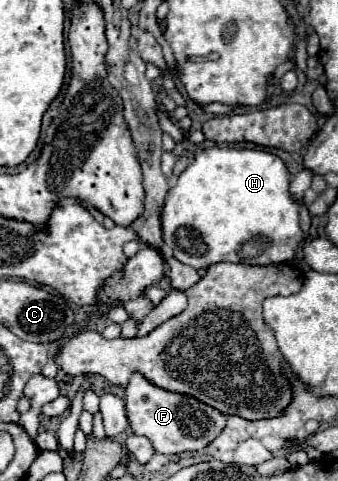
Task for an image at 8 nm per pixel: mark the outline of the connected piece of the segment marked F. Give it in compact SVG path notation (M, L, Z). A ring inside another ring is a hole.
M133 373L127 387L125 387L125 411L127 421L135 435L143 435L151 441L153 449L161 455L175 455L183 451L201 451L207 447L225 427L225 415L199 399L195 403L189 401L189 395L171 393L153 385L141 373ZM193 423L193 425L191 425ZM197 427L197 435L195 429Z

